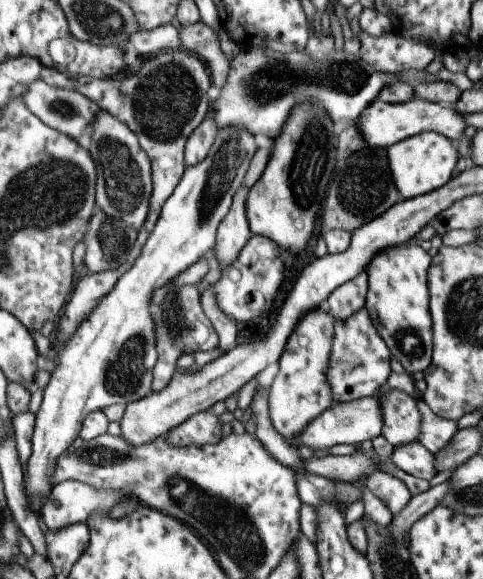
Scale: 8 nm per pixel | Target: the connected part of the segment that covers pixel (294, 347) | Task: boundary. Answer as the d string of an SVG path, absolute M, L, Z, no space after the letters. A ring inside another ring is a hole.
M318 307L296 324L292 334L277 360L278 370L268 388L268 422L272 430L280 436L284 444L292 445L296 436L308 426L308 422L318 418L332 403L332 396L326 382L326 368L328 368L328 354L332 342L332 322L328 314L319 312Z

